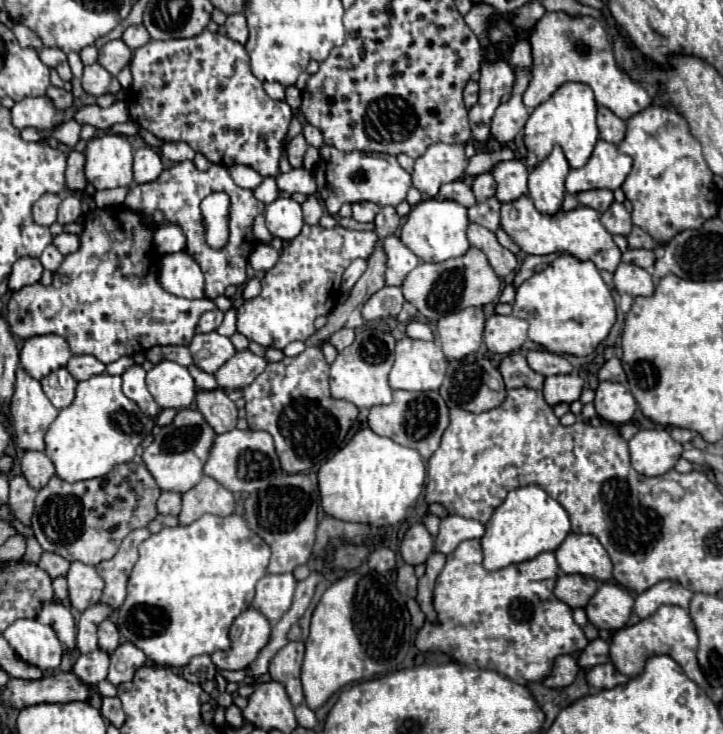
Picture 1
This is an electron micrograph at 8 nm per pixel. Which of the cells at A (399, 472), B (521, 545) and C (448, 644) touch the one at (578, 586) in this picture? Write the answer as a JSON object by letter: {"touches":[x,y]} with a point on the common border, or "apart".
{"A":"apart","B":"apart","C":{"touches":[557,597]}}

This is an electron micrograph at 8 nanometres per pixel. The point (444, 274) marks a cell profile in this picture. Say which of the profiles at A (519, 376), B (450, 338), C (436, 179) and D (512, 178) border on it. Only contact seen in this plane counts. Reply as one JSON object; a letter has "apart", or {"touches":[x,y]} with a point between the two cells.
{"A":"apart","B":{"touches":[458,310]},"C":"apart","D":"apart"}

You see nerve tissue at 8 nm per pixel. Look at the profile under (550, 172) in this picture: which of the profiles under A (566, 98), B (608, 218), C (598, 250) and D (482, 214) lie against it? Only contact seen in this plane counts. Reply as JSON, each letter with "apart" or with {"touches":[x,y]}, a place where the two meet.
{"A":{"touches":[563,154]},"B":"apart","C":{"touches":[538,210]},"D":"apart"}

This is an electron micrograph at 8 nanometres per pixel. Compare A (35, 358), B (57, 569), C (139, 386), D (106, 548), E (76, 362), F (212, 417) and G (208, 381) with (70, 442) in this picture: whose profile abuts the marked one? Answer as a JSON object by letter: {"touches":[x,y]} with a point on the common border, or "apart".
{"A":"apart","B":"apart","C":{"touches":[134,401]},"D":{"touches":[91,479]},"E":{"touches":[90,376]},"F":"apart","G":"apart"}

